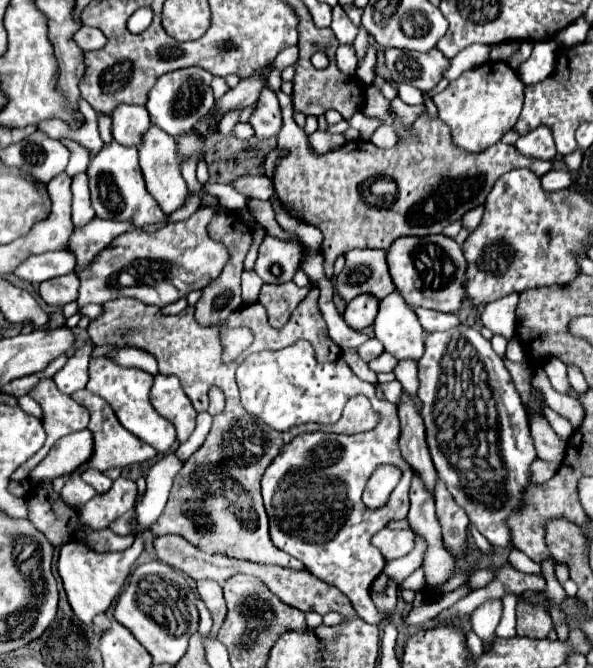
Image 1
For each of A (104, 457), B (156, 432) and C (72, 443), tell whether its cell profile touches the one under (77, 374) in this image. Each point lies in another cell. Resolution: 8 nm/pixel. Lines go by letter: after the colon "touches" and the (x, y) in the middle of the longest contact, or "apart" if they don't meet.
A: touches (78, 389)
B: touches (88, 372)
C: apart

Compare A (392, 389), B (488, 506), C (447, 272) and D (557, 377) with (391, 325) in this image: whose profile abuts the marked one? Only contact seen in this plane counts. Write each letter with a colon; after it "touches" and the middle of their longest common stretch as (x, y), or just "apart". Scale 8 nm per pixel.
A: apart
B: touches (424, 347)
C: touches (404, 299)
D: apart

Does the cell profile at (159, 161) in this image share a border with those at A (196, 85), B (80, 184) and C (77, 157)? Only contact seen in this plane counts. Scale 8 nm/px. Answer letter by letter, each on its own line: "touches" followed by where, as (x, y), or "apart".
A: touches (163, 130)
B: apart
C: apart

